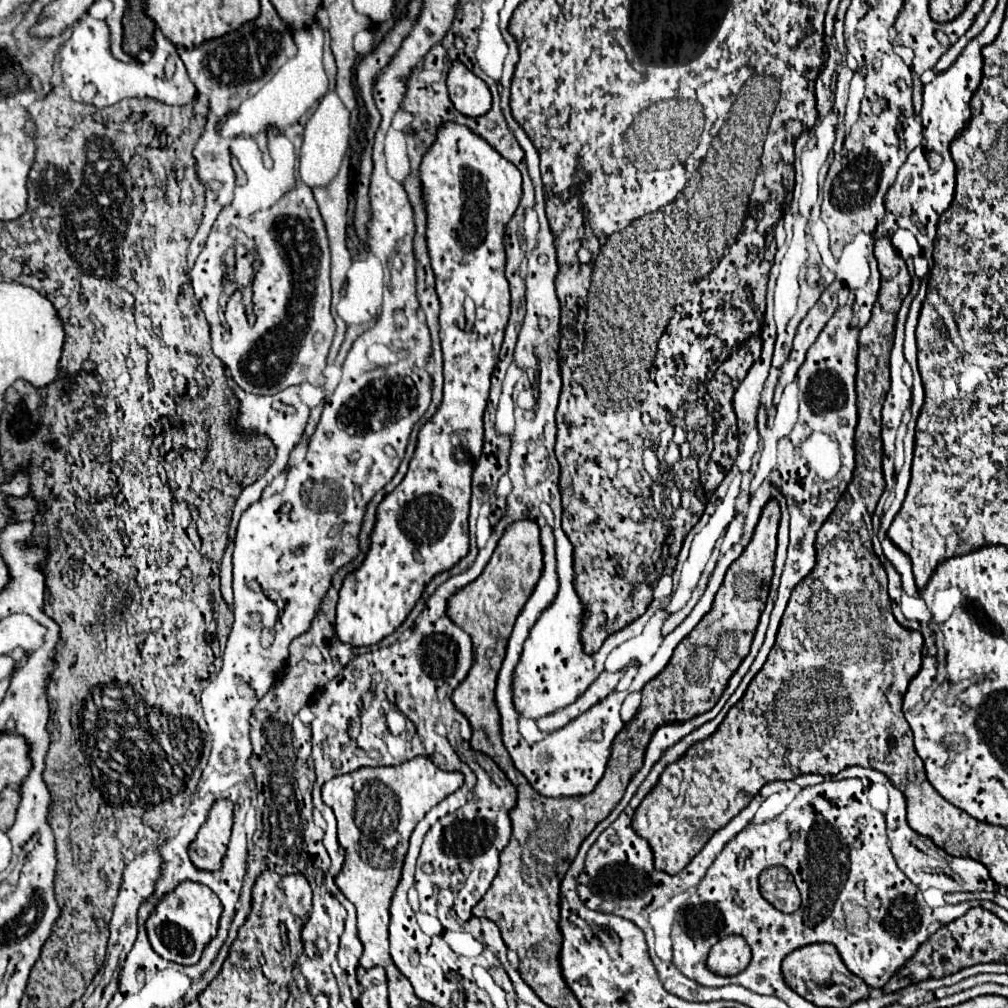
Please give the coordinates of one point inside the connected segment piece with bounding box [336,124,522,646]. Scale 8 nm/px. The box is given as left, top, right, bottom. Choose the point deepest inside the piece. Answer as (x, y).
(472, 193)

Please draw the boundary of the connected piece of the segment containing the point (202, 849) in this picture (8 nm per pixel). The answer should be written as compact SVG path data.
M230 800L214 802L206 824L200 828L196 840L190 844L190 858L200 870L216 872L228 850L234 824L234 804Z

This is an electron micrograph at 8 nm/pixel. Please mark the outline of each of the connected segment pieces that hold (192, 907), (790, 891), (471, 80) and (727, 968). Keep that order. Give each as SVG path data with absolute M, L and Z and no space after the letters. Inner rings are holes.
M184 882L172 894L164 896L156 912L148 918L146 928L150 944L164 960L192 966L202 958L204 948L218 934L220 916L222 916L222 904L218 896L210 892L210 888L196 882Z
M784 866L764 870L760 874L760 890L762 896L784 914L792 914L800 908L800 892Z
M456 62L448 74L450 100L464 116L484 116L492 106L490 88L474 76L462 62Z
M740 936L722 938L708 954L708 968L714 974L734 976L746 969L752 958L751 949Z

